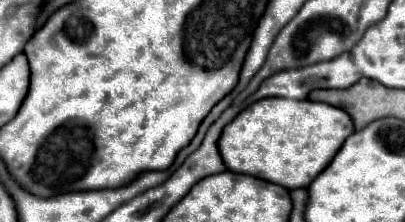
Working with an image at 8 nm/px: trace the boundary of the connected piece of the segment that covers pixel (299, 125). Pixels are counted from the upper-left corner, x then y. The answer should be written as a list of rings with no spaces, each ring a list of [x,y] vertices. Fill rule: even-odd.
[[[264,98],[244,108],[230,124],[224,126],[218,140],[220,156],[230,172],[250,174],[288,190],[306,188],[308,182],[328,166],[344,138],[354,132],[346,112],[322,102]]]

